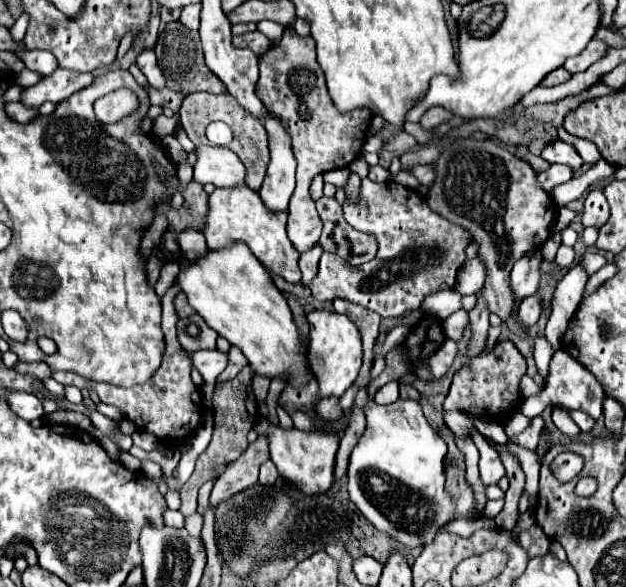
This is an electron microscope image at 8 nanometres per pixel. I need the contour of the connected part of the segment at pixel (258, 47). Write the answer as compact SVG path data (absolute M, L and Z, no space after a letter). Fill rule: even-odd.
M253 31L253 33L245 33L245 35L239 35L239 37L233 37L233 45L241 47L241 49L251 49L255 55L261 55L261 53L265 53L271 47L271 41L263 33Z

